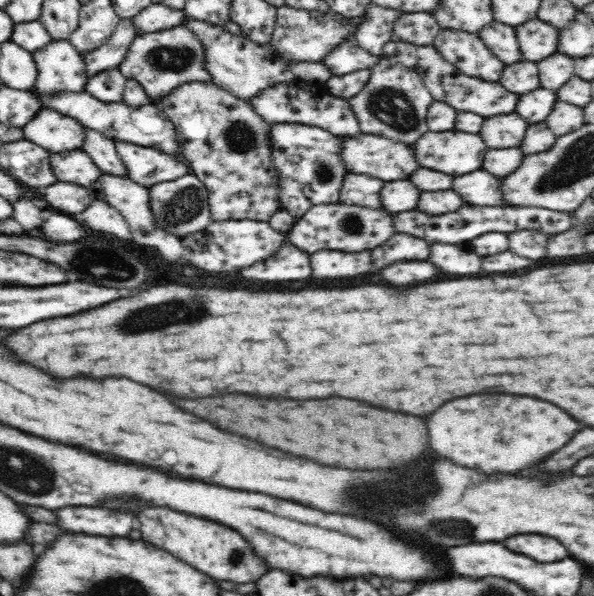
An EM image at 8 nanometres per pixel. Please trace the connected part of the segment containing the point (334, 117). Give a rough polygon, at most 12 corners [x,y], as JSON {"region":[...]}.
{"region":[[292,79],[248,102],[268,123],[361,133],[348,98]]}

